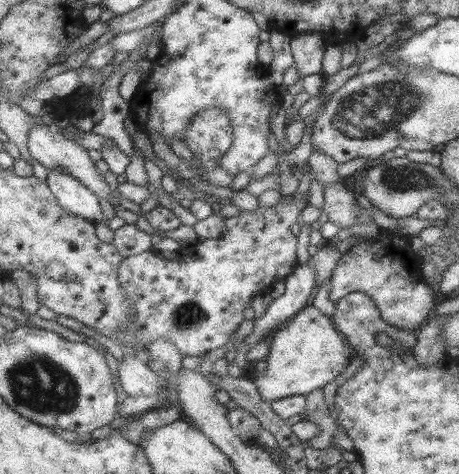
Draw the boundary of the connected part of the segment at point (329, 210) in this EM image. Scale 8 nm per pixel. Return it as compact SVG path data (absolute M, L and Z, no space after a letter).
M325 183L322 186L323 206L321 212L339 229L359 223L361 208L357 205L353 194L341 183Z

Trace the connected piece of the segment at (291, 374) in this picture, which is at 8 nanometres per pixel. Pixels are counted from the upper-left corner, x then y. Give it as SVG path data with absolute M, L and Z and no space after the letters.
M313 305L303 307L284 325L274 330L269 337L269 353L265 361L267 368L262 376L255 378L258 396L264 402L309 395L313 390L323 389L348 365L351 354L345 339L333 327L331 318L323 315Z

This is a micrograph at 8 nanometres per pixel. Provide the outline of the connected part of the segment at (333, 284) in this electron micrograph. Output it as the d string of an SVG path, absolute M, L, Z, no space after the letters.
M379 228L374 236L351 235L351 243L330 276L329 299L336 303L350 292L365 293L375 303L381 320L389 326L414 329L430 317L434 297L420 272L412 234Z

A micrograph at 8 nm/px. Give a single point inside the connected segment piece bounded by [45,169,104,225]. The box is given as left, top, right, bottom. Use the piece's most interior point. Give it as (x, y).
(71, 195)

